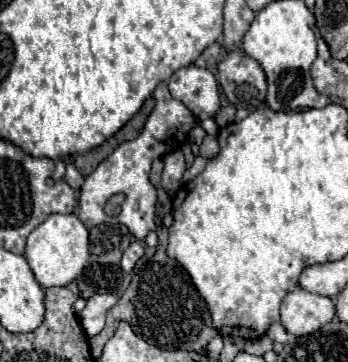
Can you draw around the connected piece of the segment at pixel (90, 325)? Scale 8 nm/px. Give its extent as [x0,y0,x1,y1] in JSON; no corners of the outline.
[78,294,118,338]

